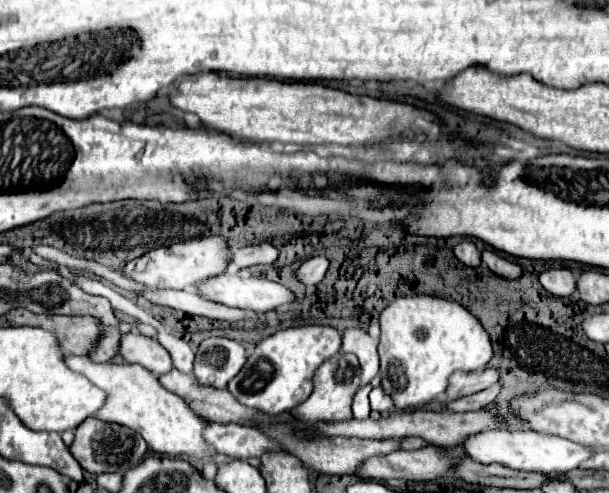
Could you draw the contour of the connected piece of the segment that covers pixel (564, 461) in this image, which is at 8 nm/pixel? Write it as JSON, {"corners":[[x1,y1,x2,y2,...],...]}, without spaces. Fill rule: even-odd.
{"corners":[[491,429,491,431,481,431,479,435,471,435,471,439,463,439,463,451,483,463,499,463,517,471,529,471,529,473,567,473,573,471,581,461,589,459,593,453,587,447,581,447,579,443,573,443,569,439,557,437,557,435,545,435,545,433,535,433,531,429]]}

